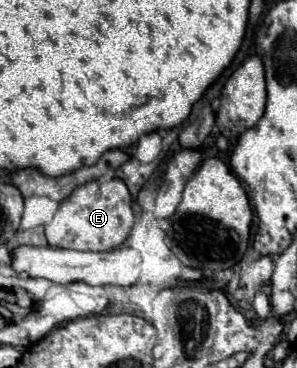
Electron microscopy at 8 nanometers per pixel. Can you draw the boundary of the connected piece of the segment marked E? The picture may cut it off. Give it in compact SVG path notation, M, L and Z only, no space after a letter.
M121 179L107 183L91 181L73 191L71 197L59 203L55 217L45 225L45 237L49 245L81 249L81 251L109 251L121 247L133 227L135 213L131 209L131 195Z

